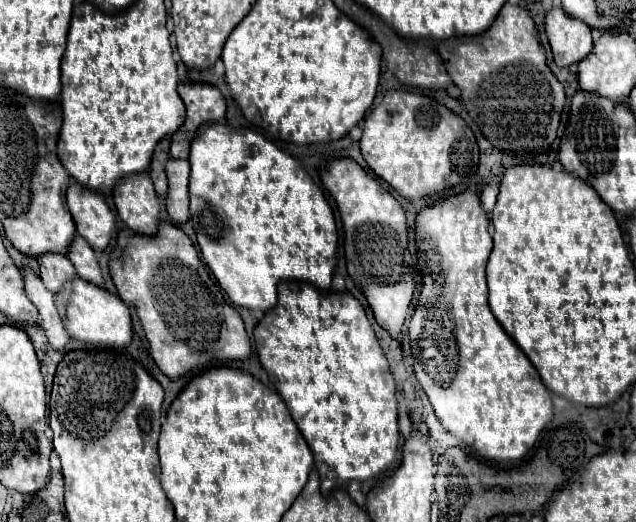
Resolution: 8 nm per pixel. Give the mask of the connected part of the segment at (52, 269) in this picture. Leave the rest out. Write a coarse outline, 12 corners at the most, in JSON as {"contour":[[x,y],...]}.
{"contour":[[43,253],[39,277],[57,293],[73,279],[75,267],[67,255]]}

